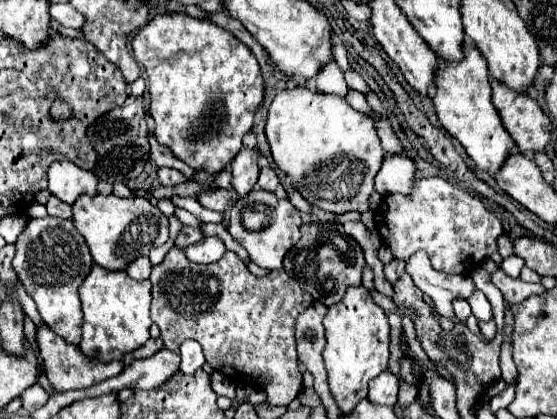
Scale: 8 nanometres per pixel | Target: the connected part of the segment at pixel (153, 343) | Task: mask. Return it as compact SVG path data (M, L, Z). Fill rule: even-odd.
M150 338L142 348L138 348L136 352L128 352L128 356L124 356L124 366L128 366L132 360L138 360L138 358L148 358L148 356L152 356L152 354L156 354L156 352L160 352L164 348L164 344L162 344L162 340L160 338Z

